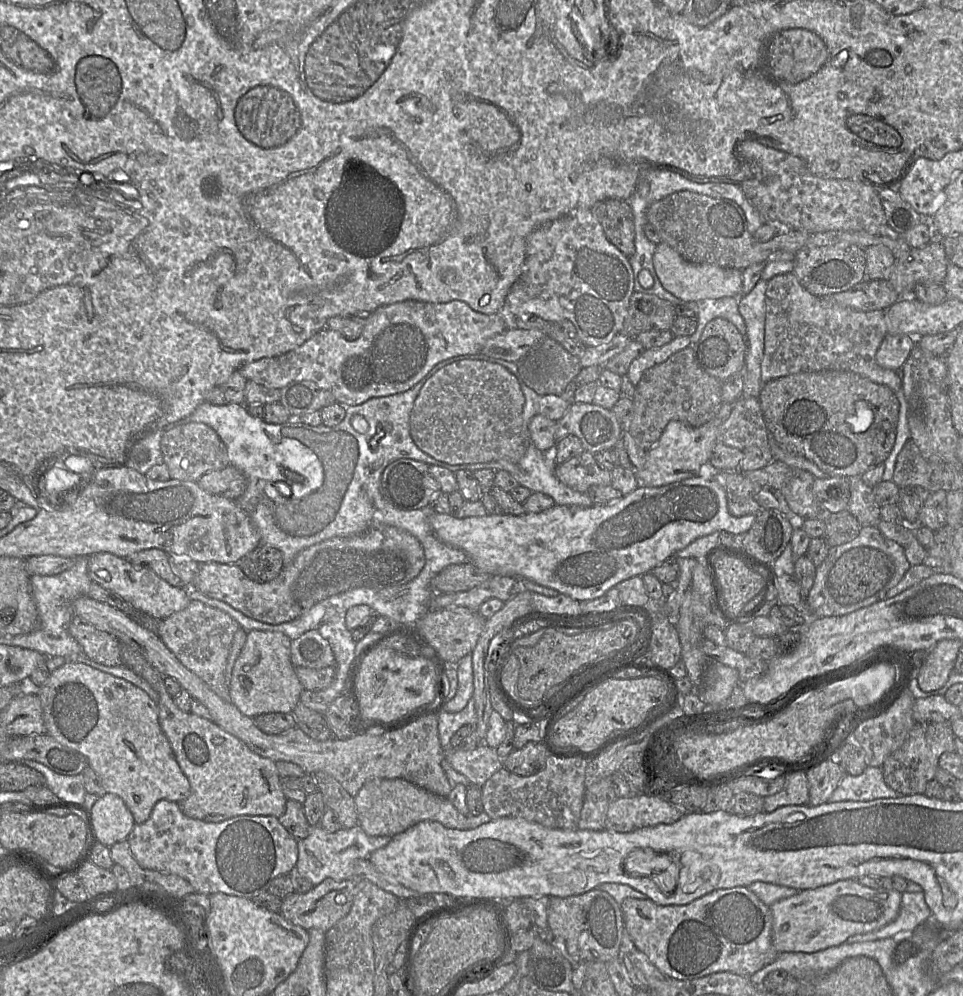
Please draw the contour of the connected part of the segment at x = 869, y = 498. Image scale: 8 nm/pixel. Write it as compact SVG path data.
M860 477L851 478L849 511L862 527L875 526L881 520L881 508L875 501L874 488L867 486Z

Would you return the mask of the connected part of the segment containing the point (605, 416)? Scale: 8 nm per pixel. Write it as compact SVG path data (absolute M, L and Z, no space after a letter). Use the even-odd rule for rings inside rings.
M571 403L563 417L556 422L555 439L558 442L567 435L574 435L581 440L584 450L595 455L599 451L613 449L623 430L623 425L611 409L594 403Z

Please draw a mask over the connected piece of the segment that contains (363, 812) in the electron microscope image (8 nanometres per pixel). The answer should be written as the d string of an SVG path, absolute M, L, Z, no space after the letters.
M405 779L367 781L355 796L358 824L370 836L395 836L420 821L432 820L447 828L469 829L467 816L460 813L447 797L435 795Z

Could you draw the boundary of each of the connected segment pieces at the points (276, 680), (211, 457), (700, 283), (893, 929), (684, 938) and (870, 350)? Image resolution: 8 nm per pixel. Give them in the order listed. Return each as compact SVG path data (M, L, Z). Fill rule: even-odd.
M251 630L235 661L228 686L231 702L248 717L293 713L304 690L291 662L291 639L281 632Z
M188 422L168 428L163 433L160 446L164 464L173 480L197 482L203 475L230 464L226 445L213 428L204 423Z
M660 242L656 245L653 265L661 285L682 301L694 302L741 296L742 270L690 263L666 243Z
M908 881L907 889L902 893L900 910L897 917L884 927L872 932L849 937L847 943L873 941L892 938L899 932L915 931L931 918L931 910L925 902L922 887Z
M745 886L717 889L686 905L659 905L651 899L625 898L620 904L625 931L635 946L667 977L690 980L718 972L750 977L778 956L772 945L772 913Z
M793 273L777 275L767 282L765 293L764 355L761 379L765 384L773 379L801 372L849 371L871 381L889 386L895 393L902 387L899 371L885 369L876 362L876 353L887 335L885 311L856 311L839 306L829 297L818 297L807 291Z

